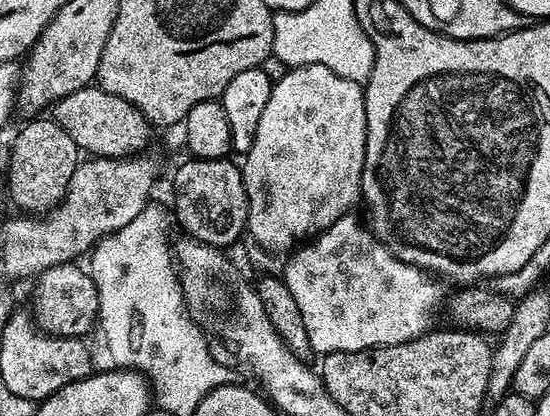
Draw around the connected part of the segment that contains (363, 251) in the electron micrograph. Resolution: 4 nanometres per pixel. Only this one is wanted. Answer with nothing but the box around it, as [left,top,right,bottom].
[282,212,444,356]

